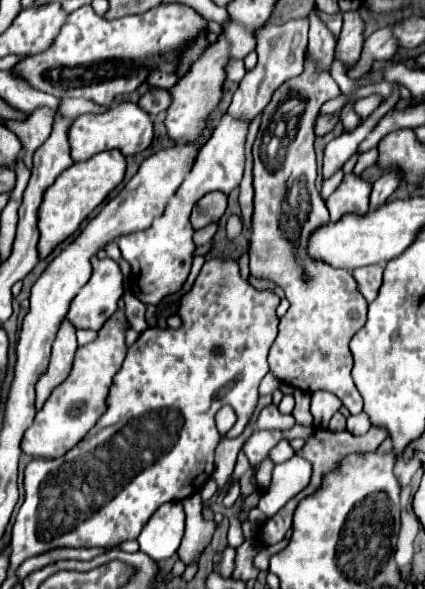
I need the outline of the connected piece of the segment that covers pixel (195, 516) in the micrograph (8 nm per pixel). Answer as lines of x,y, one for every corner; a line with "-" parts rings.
199,493
183,499
183,509
185,509
187,521
185,521
185,535
183,535
181,547
177,549
177,557
185,565
191,565
199,561
205,547
211,543
217,523
207,521
203,517
203,501

